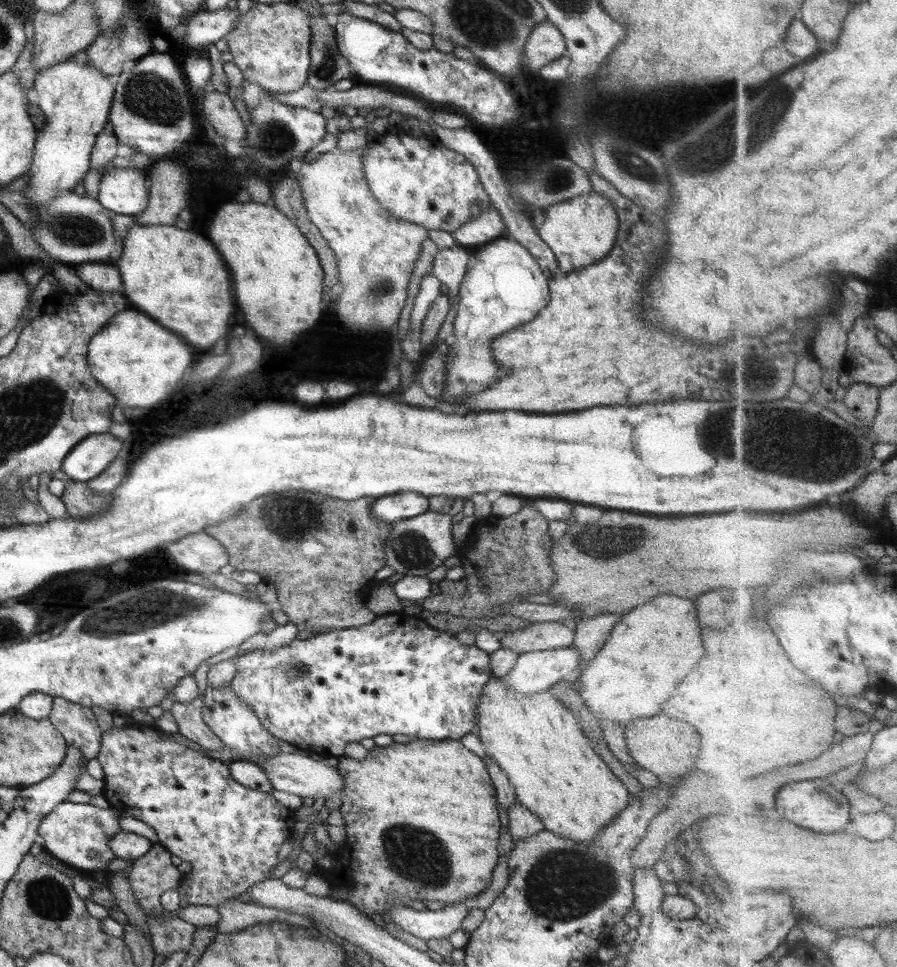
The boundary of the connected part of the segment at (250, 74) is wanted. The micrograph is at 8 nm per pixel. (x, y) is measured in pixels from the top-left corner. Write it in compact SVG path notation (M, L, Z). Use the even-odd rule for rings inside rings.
M275 2L272 4L256 3L252 5L250 10L245 14L241 15L236 19L236 25L234 29L225 36L226 42L228 42L228 51L232 56L232 63L244 74L243 80L248 80L248 82L254 82L258 86L261 86L265 90L272 93L286 93L294 92L299 88L302 88L304 84L308 82L308 73L310 73L311 58L310 58L310 40L312 40L312 27L310 27L310 17L308 17L308 12L299 8L295 2Z

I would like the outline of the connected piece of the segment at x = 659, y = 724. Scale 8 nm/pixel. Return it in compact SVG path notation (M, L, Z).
M656 714L652 718L632 720L623 729L623 733L632 759L656 777L672 776L674 778L688 774L692 770L688 766L692 766L694 756L700 750L700 736L696 736L696 730L692 726L662 714Z

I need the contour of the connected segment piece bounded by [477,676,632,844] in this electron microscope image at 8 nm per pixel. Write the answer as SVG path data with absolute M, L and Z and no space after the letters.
M493 676L491 680L483 686L482 694L477 704L477 716L477 722L479 722L478 736L486 747L487 755L490 756L494 762L498 762L498 766L500 766L501 770L504 770L508 781L514 786L518 802L527 810L530 810L532 814L543 823L544 831L553 832L556 836L568 838L568 840L580 842L580 844L588 844L588 842L594 842L594 840L600 836L600 830L604 830L604 826L608 826L612 823L631 804L632 796L626 786L614 776L610 768L602 761L602 758L594 752L591 743L588 742L588 738L584 736L584 732L582 728L580 728L576 716L552 694L552 690L544 690L544 692L538 692L538 694L520 694L520 692L508 690L508 686L504 684L503 677Z

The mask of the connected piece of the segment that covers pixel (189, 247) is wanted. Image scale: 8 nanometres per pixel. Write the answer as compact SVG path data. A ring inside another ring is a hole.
M134 225L122 239L121 252L113 260L123 281L122 295L130 304L172 330L180 334L188 344L196 344L196 350L208 352L220 339L230 338L230 318L234 312L232 280L230 272L218 249L204 234L190 232L176 226Z

